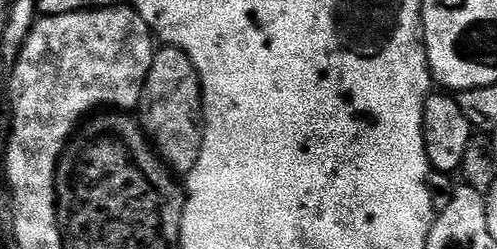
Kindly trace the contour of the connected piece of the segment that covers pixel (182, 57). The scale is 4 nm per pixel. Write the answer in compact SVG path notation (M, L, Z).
M172 45L157 48L154 59L150 63L150 75L146 75L142 99L138 106L138 120L140 128L159 153L160 160L172 170L173 174L191 173L192 168L198 163L198 155L202 151L204 142L204 96L200 90L198 71L181 49L175 49Z

